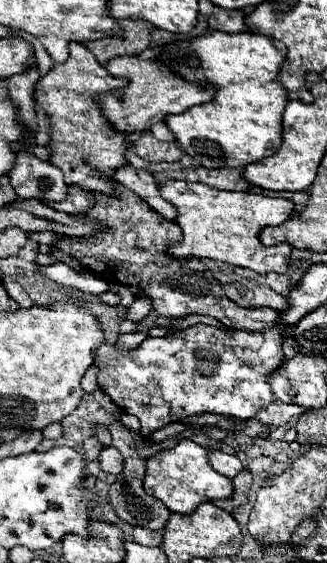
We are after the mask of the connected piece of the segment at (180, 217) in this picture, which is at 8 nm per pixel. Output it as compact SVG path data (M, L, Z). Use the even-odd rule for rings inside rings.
M173 179L159 183L159 195L171 201L171 205L177 209L177 223L183 231L183 239L167 247L169 255L177 259L209 257L229 265L249 267L257 273L287 271L291 247L287 243L265 247L259 241L259 233L267 225L281 225L283 221L287 221L287 217L293 213L293 203L289 199L249 191L219 191L203 183Z

